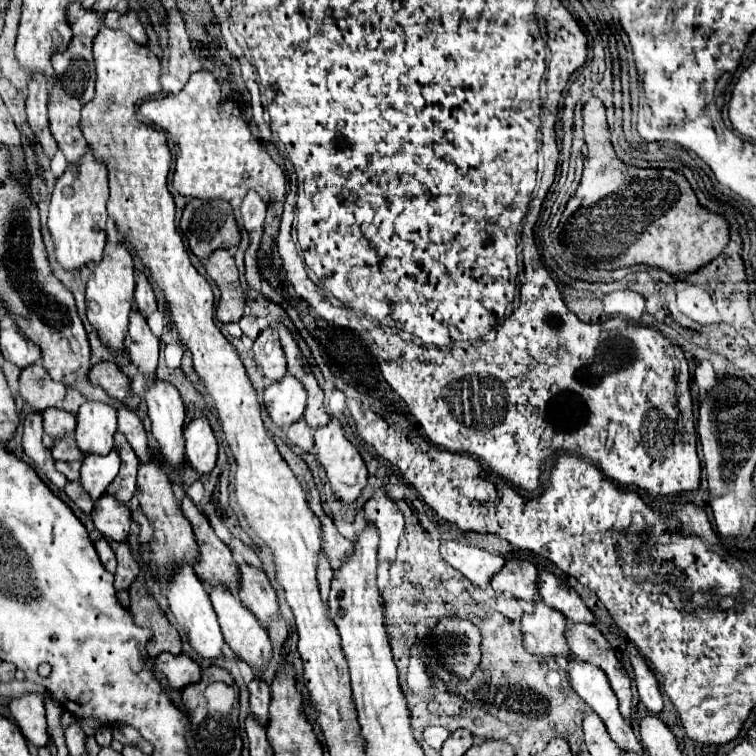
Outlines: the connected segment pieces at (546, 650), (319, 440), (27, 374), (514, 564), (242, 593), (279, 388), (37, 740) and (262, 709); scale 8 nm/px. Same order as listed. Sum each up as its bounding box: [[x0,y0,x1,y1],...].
[[522,601,572,659],[314,419,368,503],[20,363,66,413],[490,561,538,601],[238,563,278,623],[264,375,306,427],[10,695,48,747],[248,677,270,723]]

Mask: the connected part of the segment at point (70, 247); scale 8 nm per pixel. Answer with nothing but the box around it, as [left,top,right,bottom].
[48,151,108,271]

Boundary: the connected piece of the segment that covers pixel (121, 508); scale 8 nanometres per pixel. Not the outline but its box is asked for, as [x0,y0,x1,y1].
[92,495,130,541]

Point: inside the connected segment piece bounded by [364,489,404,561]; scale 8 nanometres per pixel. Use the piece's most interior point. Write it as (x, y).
(380, 509)

